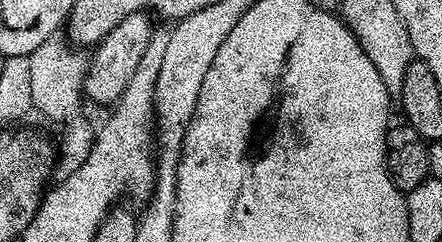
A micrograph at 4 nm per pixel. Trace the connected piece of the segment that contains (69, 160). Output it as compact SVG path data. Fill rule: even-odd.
M54 36L46 39L46 43L42 43L42 47L38 47L27 56L30 63L30 99L32 100L32 109L35 112L40 112L46 120L60 125L60 145L58 141L58 152L55 154L50 174L53 182L66 179L66 175L74 175L74 171L78 171L78 167L82 167L82 163L86 163L86 155L90 155L92 150L94 129L91 129L88 125L80 125L84 121L84 113L80 110L80 101L82 102L84 97L84 80L88 74L89 63L89 58L85 54L83 57L80 53L83 52L79 48L73 47L67 40Z

